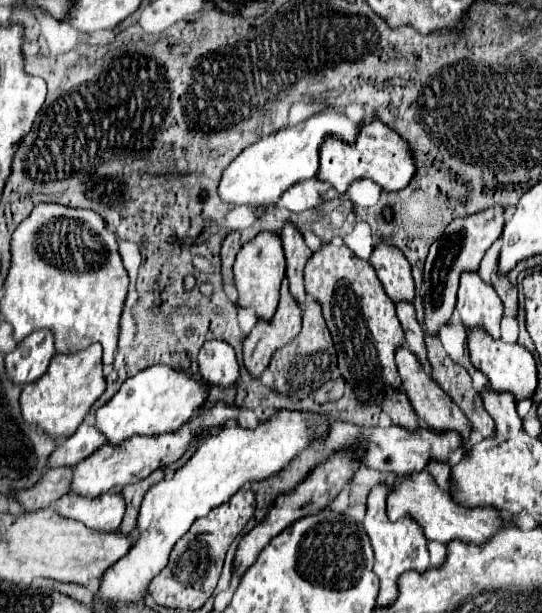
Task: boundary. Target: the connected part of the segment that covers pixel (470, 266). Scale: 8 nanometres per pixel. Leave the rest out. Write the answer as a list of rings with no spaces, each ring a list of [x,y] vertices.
[[[492,206],[492,208],[486,208],[484,212],[476,212],[466,218],[456,218],[450,222],[442,238],[438,238],[432,244],[430,254],[426,258],[426,268],[424,268],[424,288],[426,288],[424,314],[426,314],[426,328],[430,336],[436,336],[438,328],[442,324],[448,324],[454,312],[460,274],[466,270],[476,272],[486,250],[492,246],[492,242],[500,238],[504,228],[504,212],[506,212],[504,206]]]

